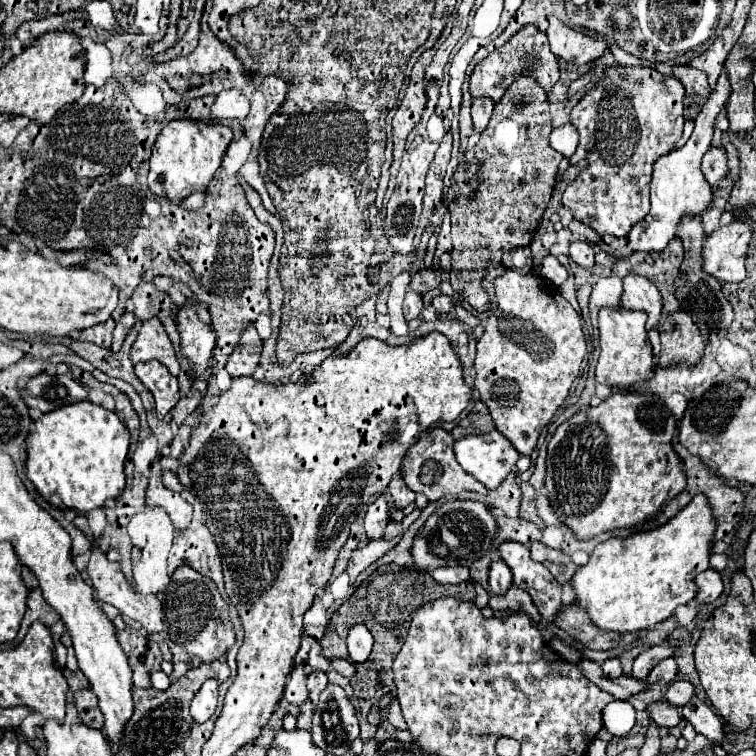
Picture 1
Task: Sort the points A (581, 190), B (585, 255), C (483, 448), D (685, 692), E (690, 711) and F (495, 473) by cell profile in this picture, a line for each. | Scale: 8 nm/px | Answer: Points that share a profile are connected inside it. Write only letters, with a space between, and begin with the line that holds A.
A
B
C F
D
E

